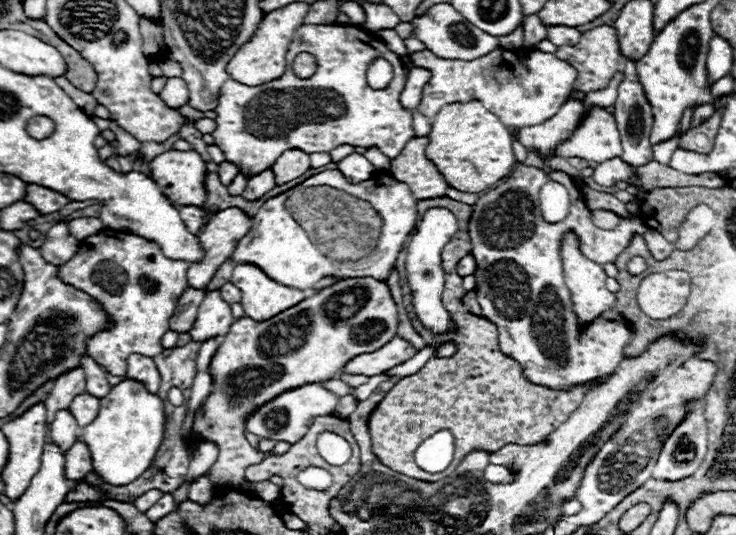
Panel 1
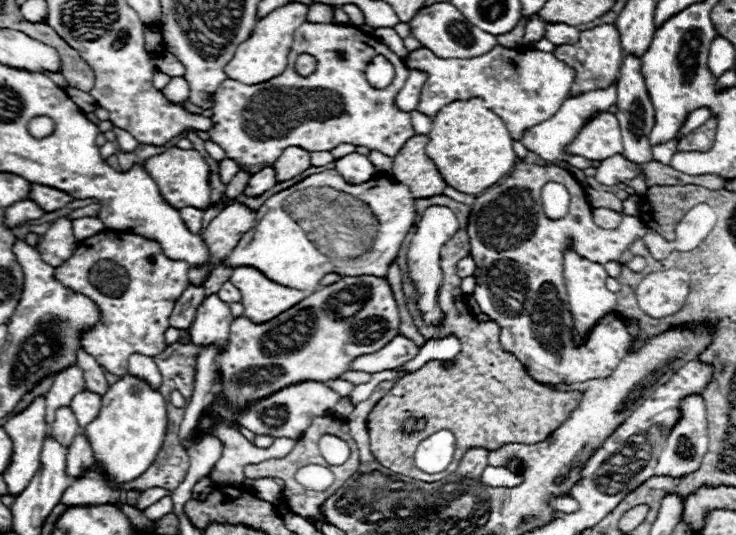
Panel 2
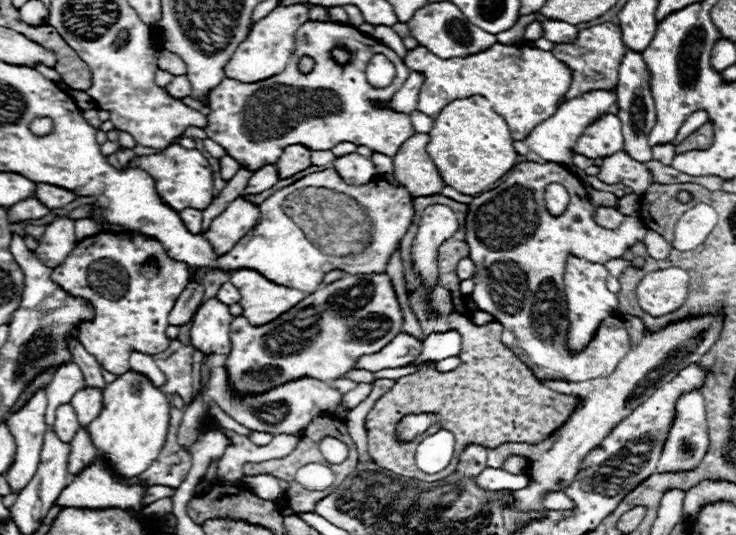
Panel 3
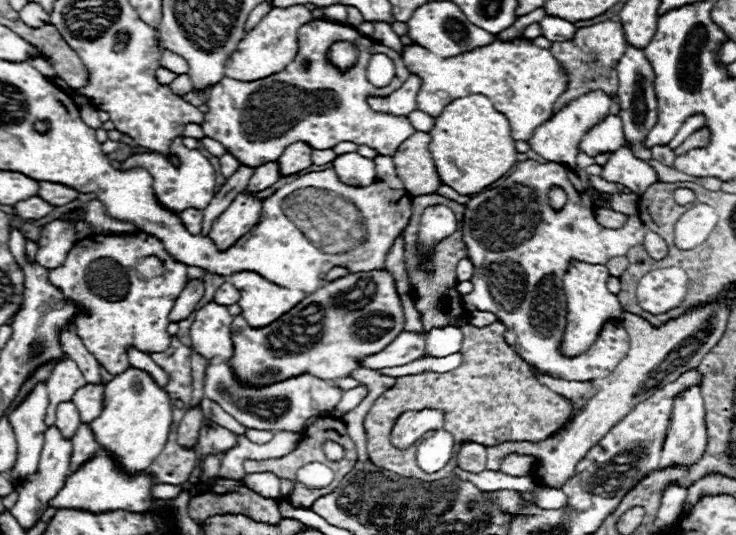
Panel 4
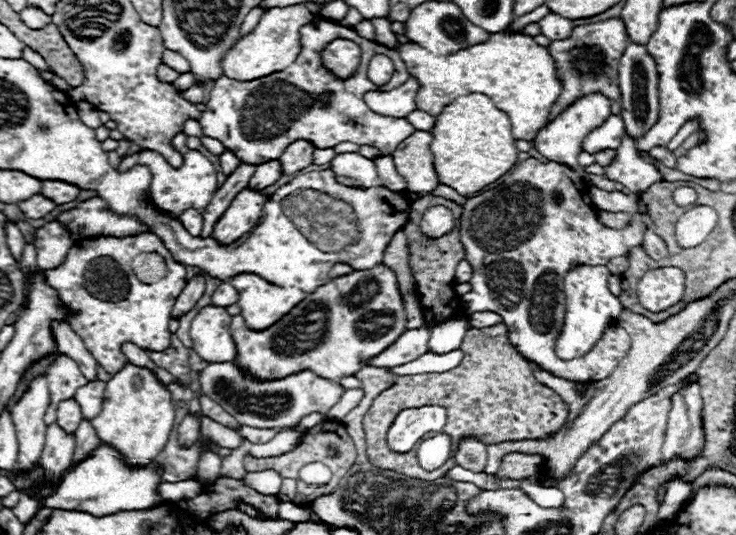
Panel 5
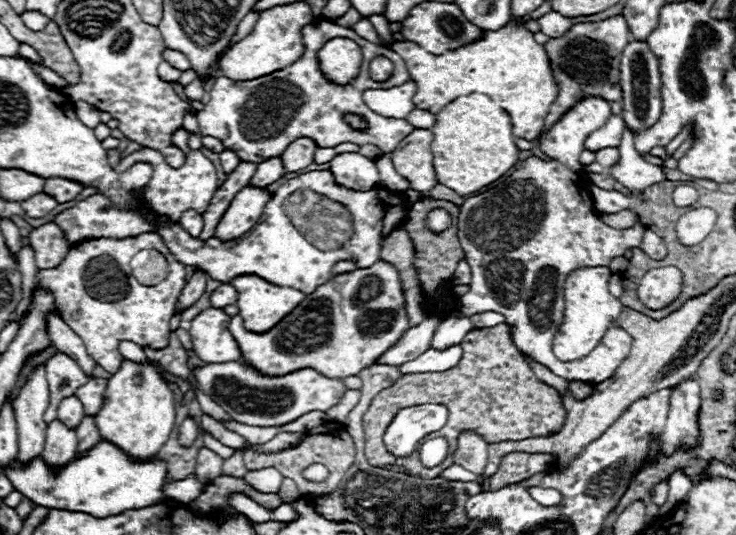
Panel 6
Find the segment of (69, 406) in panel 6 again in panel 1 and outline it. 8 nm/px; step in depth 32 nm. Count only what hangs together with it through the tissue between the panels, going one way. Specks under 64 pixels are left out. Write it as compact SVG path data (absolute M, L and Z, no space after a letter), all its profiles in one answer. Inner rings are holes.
M70 410L56 412L56 420L48 426L48 436L50 440L56 440L56 444L60 444L60 448L64 450L68 450L76 442L76 438L80 436L80 426L76 424L76 418Z

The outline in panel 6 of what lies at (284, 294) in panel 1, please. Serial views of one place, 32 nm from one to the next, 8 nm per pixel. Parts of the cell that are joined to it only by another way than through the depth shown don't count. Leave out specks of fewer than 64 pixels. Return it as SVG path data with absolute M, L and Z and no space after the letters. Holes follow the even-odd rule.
M238 276L236 280L232 280L232 286L238 292L236 306L244 320L244 328L250 332L256 332L256 334L262 334L262 332L268 332L270 328L274 328L286 314L290 314L306 298L304 292L298 292L294 288L274 286L258 276Z

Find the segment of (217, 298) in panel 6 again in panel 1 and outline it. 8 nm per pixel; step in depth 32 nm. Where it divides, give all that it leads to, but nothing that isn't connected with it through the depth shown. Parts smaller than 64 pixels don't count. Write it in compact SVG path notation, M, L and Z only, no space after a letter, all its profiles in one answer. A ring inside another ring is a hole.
M226 282L226 284L220 288L220 296L222 296L222 300L226 300L228 304L240 302L240 290L238 290L234 284L230 284L230 282Z

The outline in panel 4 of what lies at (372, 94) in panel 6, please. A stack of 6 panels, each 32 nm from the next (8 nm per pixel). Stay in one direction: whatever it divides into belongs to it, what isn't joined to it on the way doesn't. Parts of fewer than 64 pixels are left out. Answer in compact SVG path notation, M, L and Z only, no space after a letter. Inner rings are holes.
M410 74L400 90L394 90L390 96L368 96L368 104L376 112L386 112L394 116L408 116L416 110L416 94L420 90L420 78Z

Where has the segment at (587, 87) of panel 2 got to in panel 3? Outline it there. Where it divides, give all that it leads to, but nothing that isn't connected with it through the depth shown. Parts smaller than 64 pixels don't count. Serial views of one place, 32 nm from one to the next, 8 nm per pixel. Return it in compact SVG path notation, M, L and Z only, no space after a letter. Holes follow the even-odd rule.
M604 22L604 24L596 24L592 28L584 28L578 32L576 42L568 44L554 44L552 54L570 68L572 72L572 84L568 88L568 92L564 94L564 100L572 100L576 96L582 96L586 92L592 90L616 90L618 86L618 66L620 60L626 52L626 46L622 42L622 32L620 26L614 22Z

